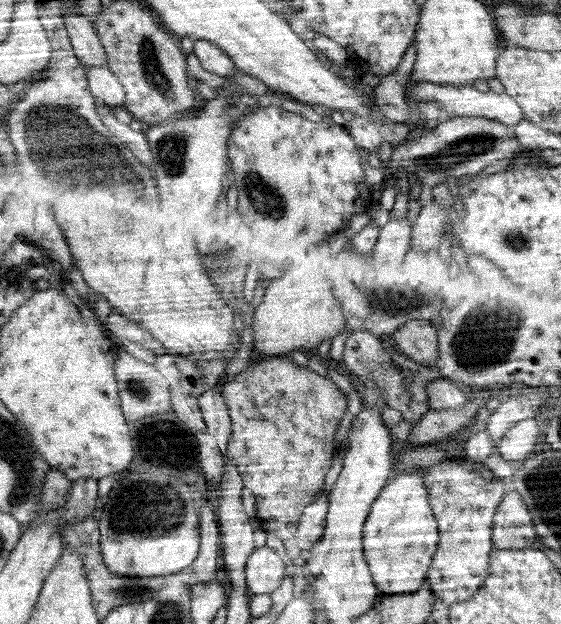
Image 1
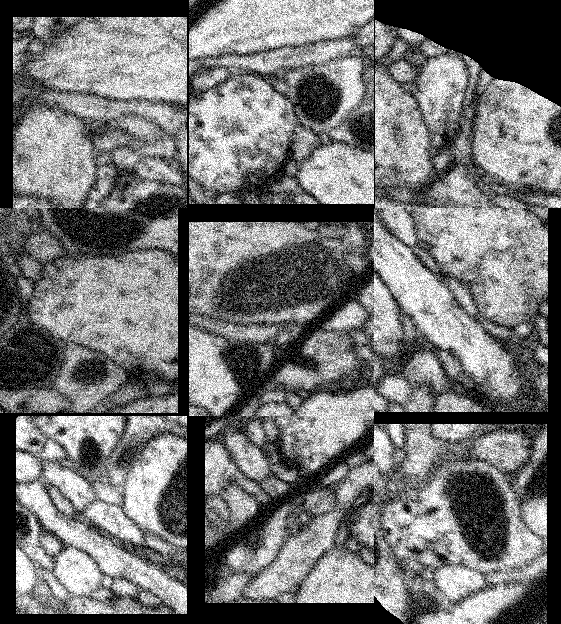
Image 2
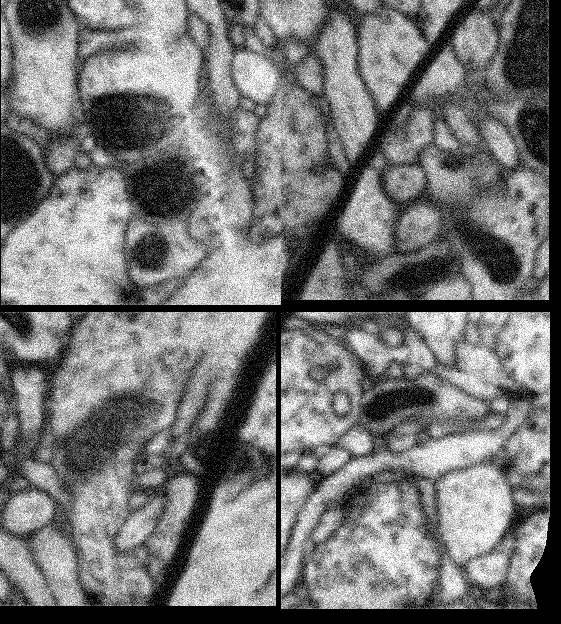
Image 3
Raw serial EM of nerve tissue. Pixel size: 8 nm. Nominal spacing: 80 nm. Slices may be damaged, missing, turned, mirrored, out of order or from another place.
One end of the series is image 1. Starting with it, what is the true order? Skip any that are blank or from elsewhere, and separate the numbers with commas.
1, 2, 3

